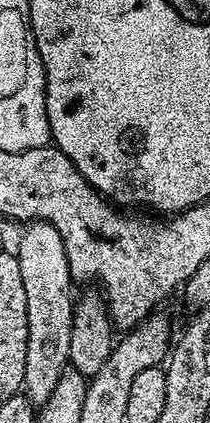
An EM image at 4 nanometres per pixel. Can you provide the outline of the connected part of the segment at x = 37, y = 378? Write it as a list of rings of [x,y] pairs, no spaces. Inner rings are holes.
[[[37,220],[26,225],[19,240],[21,283],[25,285],[25,314],[29,318],[29,342],[25,350],[25,378],[22,391],[36,406],[53,394],[53,386],[69,368],[69,334],[73,334],[76,297],[71,296],[73,281],[65,258],[65,242],[51,224]]]

